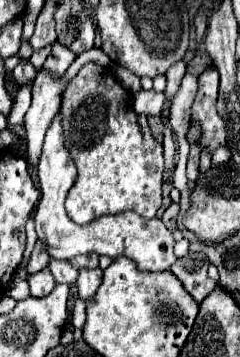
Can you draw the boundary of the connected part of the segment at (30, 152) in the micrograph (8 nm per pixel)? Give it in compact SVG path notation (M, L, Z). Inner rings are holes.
M94 47L81 53L71 66L69 66L69 70L67 70L63 76L59 76L59 78L55 78L55 76L53 76L51 72L47 72L47 70L39 70L39 72L37 72L37 78L35 78L35 84L33 84L33 102L31 102L31 108L29 108L27 114L25 114L25 130L27 130L27 162L29 162L29 166L35 166L35 164L39 162L39 154L41 154L41 146L43 146L45 132L47 132L47 128L51 126L55 114L57 114L59 108L61 108L61 98L63 98L63 92L65 92L67 84L75 78L75 74L79 72L79 68L88 62L95 62L108 67L111 63L111 59L105 52L103 52L103 50L101 50L101 48Z

